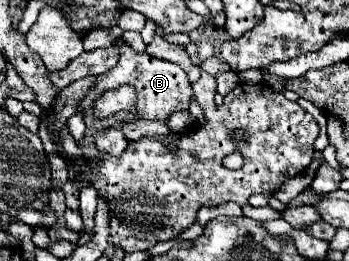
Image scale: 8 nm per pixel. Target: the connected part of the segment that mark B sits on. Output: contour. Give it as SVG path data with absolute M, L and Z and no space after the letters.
M119 40L117 46L121 48L121 56L119 56L117 66L115 66L113 70L105 72L105 74L99 74L99 76L97 76L95 88L85 96L85 100L83 100L83 102L79 104L79 108L77 108L77 110L83 112L87 128L91 128L91 130L113 128L113 126L117 126L115 122L123 122L123 120L133 120L133 118L135 118L135 116L129 114L129 112L125 112L125 114L119 112L119 114L115 114L115 116L111 116L111 118L107 118L107 120L97 120L97 118L93 116L93 104L95 104L95 100L97 100L103 92L113 90L113 88L119 88L119 86L123 86L123 84L129 84L129 86L135 88L135 92L137 92L137 114L139 114L141 118L167 120L167 118L169 118L171 114L175 114L175 112L185 112L185 110L189 110L189 102L191 102L191 98L193 98L191 82L189 82L187 74L185 74L177 64L171 64L171 62L167 62L167 60L153 58L153 56L149 56L149 54L145 54L145 52L143 52L143 54L137 54L137 52L135 52L131 46L127 46L123 40Z

